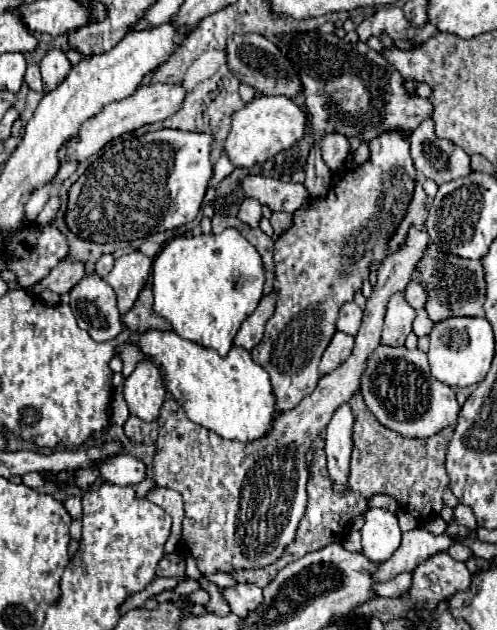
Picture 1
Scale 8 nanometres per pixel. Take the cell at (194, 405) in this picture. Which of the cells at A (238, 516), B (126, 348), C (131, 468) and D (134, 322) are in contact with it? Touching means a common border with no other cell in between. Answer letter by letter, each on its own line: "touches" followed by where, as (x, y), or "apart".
A: touches (217, 433)
B: touches (141, 348)
C: apart
D: touches (152, 329)

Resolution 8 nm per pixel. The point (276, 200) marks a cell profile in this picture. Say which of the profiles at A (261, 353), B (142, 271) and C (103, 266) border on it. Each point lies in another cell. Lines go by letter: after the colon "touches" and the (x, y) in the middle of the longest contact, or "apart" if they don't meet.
A: touches (300, 204)
B: apart
C: apart

